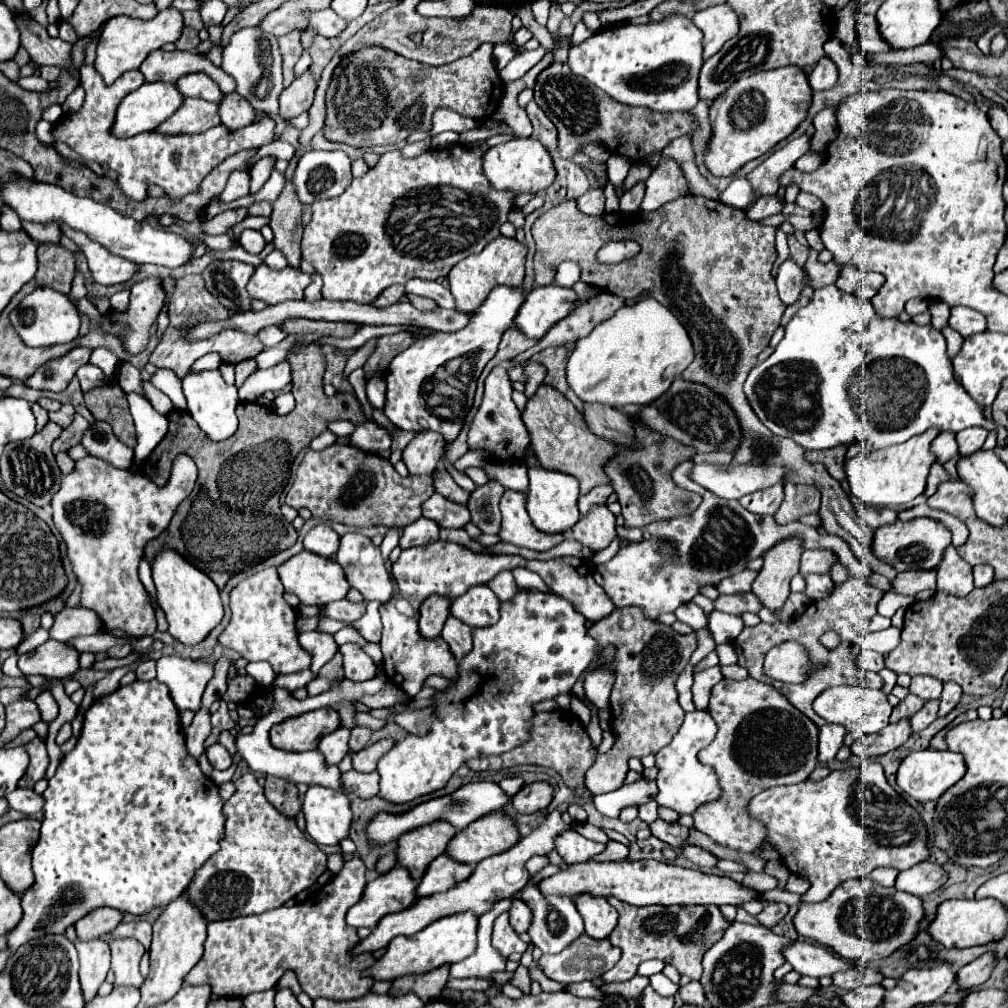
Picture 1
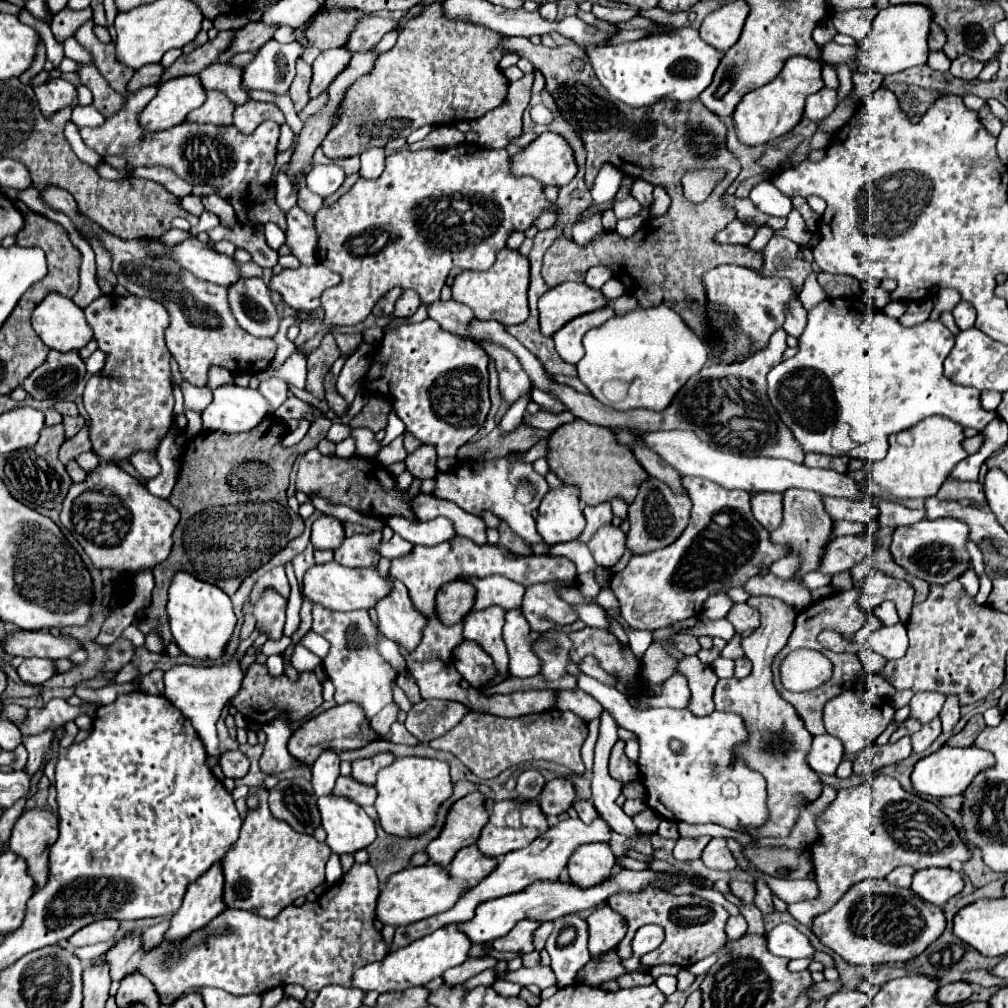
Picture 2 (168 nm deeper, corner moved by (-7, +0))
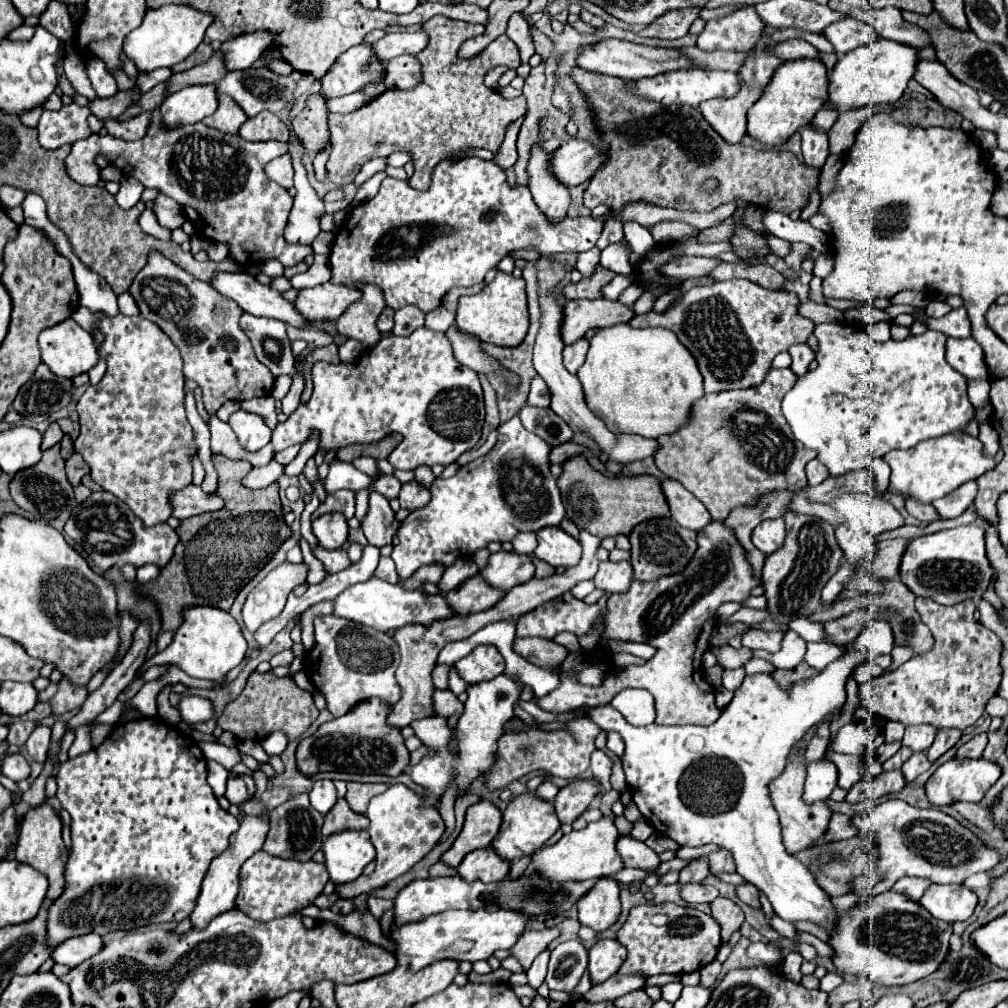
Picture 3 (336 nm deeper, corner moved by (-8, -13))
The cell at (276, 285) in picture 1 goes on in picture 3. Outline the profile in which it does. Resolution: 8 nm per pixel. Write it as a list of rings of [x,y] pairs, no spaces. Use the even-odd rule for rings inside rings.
[[[322,283],[312,289],[302,289],[294,301],[294,307],[308,321],[336,321],[360,297],[362,291],[354,287],[350,289],[346,285]]]

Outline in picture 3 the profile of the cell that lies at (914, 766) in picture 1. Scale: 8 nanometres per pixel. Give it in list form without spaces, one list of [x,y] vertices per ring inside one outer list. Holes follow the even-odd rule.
[[[950,759],[944,765],[940,765],[926,781],[926,797],[934,807],[952,805],[956,801],[978,803],[984,799],[986,791],[998,781],[998,777],[1000,777],[1000,767],[986,759]]]

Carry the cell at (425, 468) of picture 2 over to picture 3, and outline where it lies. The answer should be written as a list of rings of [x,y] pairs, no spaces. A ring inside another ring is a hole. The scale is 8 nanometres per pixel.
[[[408,481],[408,483],[404,483],[404,485],[402,485],[402,491],[400,491],[400,495],[398,495],[400,505],[406,507],[406,509],[410,509],[410,511],[414,511],[414,509],[418,509],[418,507],[424,507],[424,503],[428,503],[430,497],[432,497],[432,495],[430,495],[428,487],[420,485],[418,481]]]

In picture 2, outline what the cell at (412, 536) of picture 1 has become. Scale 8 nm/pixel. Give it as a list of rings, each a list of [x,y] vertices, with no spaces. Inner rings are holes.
[[[393,534],[393,538],[389,542],[385,542],[385,544],[379,546],[379,556],[393,560],[397,556],[405,556],[407,552],[411,552],[411,548],[413,548],[411,542],[403,540],[399,534]]]

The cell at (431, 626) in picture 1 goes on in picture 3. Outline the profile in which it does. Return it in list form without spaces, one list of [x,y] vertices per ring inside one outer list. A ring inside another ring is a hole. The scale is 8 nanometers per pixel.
[[[480,575],[466,579],[460,587],[446,593],[446,601],[450,609],[456,613],[456,617],[488,611],[488,607],[494,607],[502,597],[504,591],[488,587],[488,583],[480,579]]]

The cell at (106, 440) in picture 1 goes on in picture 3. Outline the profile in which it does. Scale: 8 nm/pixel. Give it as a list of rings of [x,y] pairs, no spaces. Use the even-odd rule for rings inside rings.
[[[190,483],[188,487],[174,491],[170,495],[170,507],[172,507],[172,515],[176,519],[186,519],[186,517],[192,517],[192,515],[200,515],[204,511],[216,511],[222,505],[224,503],[222,503],[220,497],[204,493],[194,483]]]

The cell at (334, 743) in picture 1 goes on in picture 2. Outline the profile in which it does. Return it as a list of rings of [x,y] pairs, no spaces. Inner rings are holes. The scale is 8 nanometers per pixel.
[[[325,750],[311,766],[313,770],[313,790],[315,796],[327,796],[333,792],[335,780],[339,778],[339,756],[333,750]]]

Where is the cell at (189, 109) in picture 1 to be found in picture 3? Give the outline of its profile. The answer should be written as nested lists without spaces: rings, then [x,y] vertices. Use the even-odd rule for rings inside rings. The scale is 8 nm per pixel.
[[[220,95],[218,97],[218,109],[214,115],[206,117],[202,123],[218,129],[222,133],[238,133],[240,125],[246,121],[248,117],[244,115],[244,111],[238,107],[238,103],[234,99],[228,99],[228,95]]]

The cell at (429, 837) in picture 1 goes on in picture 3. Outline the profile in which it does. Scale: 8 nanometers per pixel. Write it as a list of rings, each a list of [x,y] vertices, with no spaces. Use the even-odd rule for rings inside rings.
[[[478,801],[476,805],[470,805],[466,811],[464,827],[456,837],[454,845],[442,855],[442,861],[448,867],[456,869],[464,859],[464,855],[490,845],[490,841],[500,829],[500,823],[502,823],[502,813],[490,801]]]

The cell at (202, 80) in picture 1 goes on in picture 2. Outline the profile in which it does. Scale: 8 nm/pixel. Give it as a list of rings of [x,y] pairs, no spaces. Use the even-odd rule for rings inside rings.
[[[215,62],[199,74],[205,90],[223,90],[235,104],[247,102],[247,90],[243,86],[243,68],[233,64]]]

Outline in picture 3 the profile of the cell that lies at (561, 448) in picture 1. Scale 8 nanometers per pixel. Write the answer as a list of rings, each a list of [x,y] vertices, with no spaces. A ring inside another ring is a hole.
[[[574,455],[562,463],[562,475],[558,477],[558,489],[566,517],[598,537],[614,537],[618,533],[628,535],[632,527],[650,517],[668,517],[668,503],[662,495],[660,481],[652,475],[616,475],[608,477],[594,469],[584,455]]]

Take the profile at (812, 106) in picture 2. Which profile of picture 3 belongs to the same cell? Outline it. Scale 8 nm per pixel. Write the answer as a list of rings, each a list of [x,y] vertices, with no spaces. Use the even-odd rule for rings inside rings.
[[[808,123],[800,129],[800,135],[802,135],[804,163],[808,167],[822,167],[828,157],[828,133]]]

